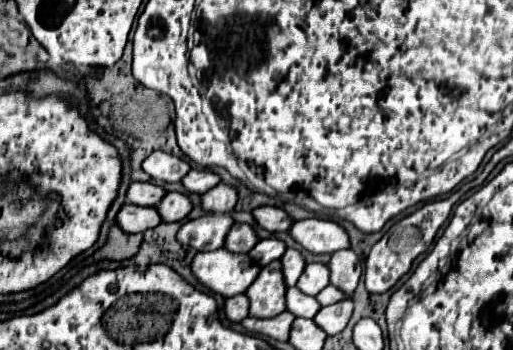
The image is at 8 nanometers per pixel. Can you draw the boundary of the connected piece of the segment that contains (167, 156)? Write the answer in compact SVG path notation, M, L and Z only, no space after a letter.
M153 151L145 161L143 161L143 171L149 173L153 179L163 181L163 183L177 183L181 181L189 171L191 165L181 159L175 157L173 153L165 153L165 151Z

